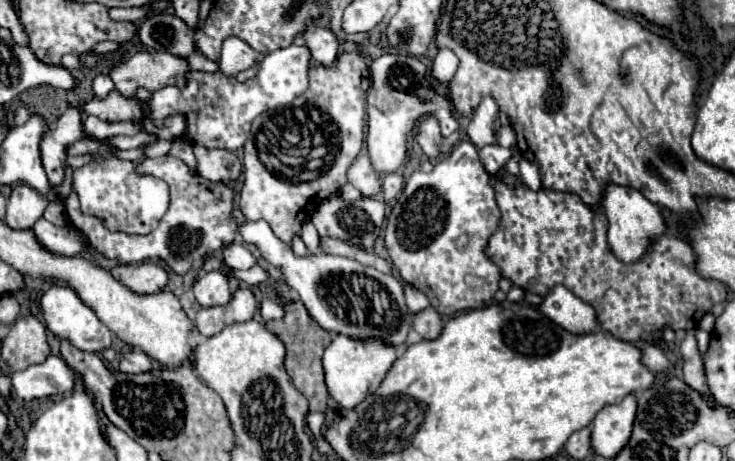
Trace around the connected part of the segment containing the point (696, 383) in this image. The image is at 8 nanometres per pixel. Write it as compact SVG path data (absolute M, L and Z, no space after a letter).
M688 330L686 338L680 344L680 352L684 356L684 382L688 382L688 386L692 386L696 392L700 392L700 396L708 402L708 406L718 406L706 386L706 378L704 378L704 366L702 366L702 356L696 348L696 338L694 338L694 330Z

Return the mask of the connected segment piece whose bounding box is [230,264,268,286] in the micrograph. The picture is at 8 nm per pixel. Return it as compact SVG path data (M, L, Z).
M256 264L254 268L250 268L250 270L230 270L230 272L232 272L232 276L234 276L236 280L242 280L242 282L246 282L246 284L250 284L250 286L262 284L262 282L268 278L266 270L262 270L258 264Z

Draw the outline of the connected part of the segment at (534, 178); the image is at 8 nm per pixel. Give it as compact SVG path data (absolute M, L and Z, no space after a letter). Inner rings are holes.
M526 158L520 160L520 178L522 182L530 188L530 190L540 190L542 184L540 184L540 174L536 170L536 166L532 162L528 162Z

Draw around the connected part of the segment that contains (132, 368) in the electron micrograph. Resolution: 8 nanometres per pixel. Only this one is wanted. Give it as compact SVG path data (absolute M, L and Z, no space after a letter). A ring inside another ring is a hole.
M132 348L130 352L124 352L120 358L120 372L128 372L128 374L138 374L138 372L148 372L152 368L150 358L140 350L140 348Z

